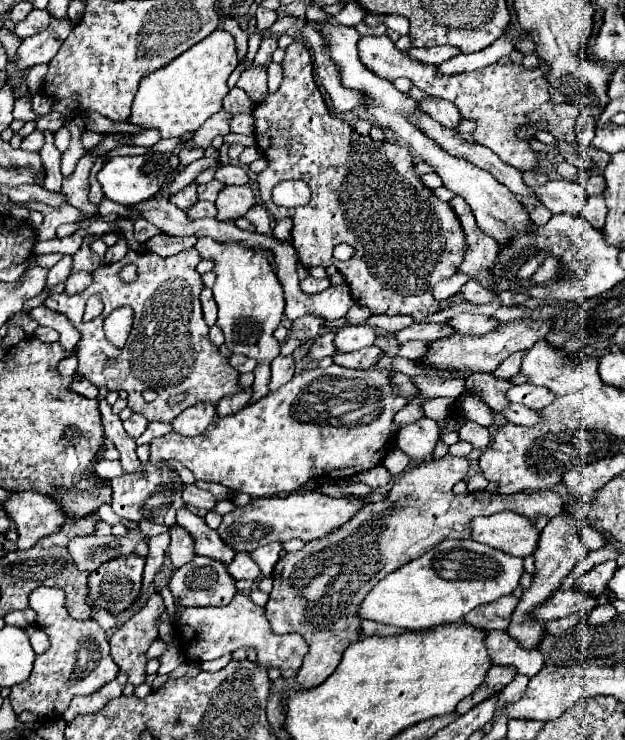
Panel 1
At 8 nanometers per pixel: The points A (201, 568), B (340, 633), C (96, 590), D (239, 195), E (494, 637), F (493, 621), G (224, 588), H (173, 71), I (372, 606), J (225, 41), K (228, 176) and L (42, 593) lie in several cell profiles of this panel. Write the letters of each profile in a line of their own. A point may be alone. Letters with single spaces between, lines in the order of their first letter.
A G
B
C
D
E
F
H J
I
K
L

